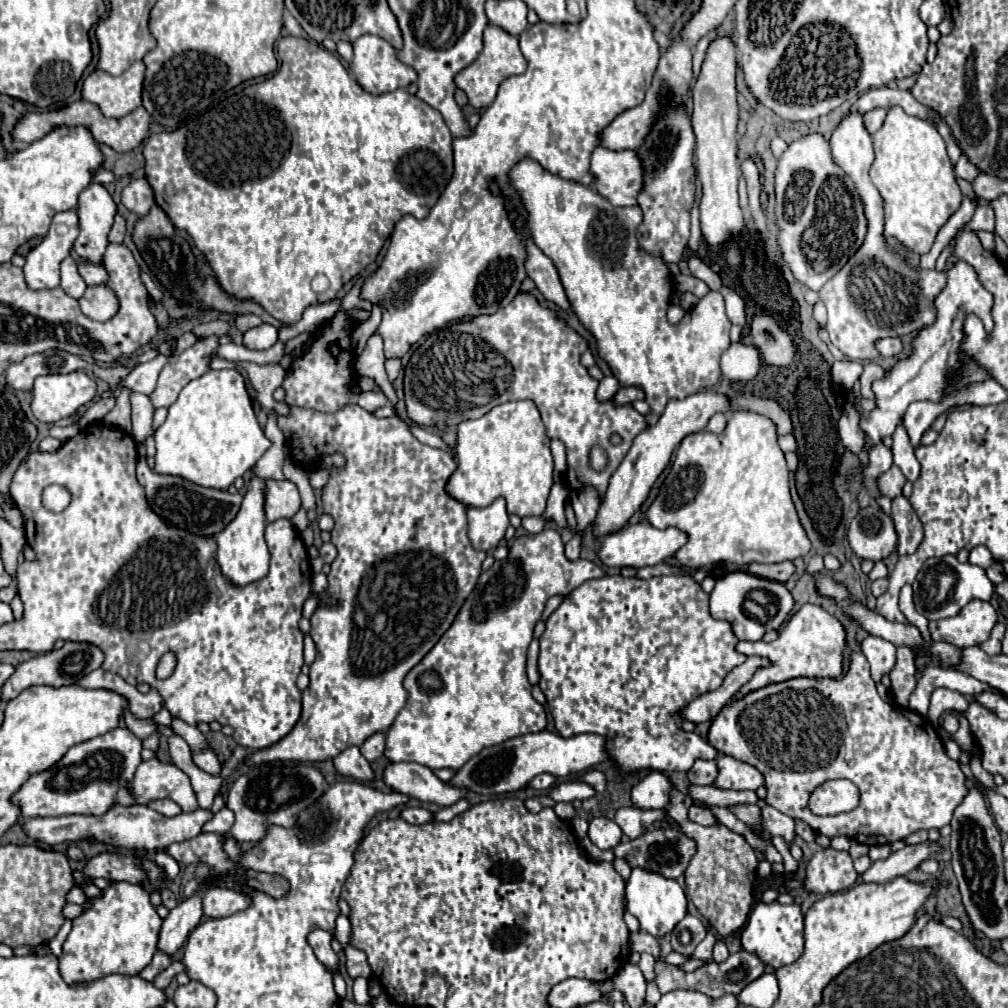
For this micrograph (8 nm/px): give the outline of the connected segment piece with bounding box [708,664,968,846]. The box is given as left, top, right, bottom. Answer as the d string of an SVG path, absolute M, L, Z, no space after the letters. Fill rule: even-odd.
M850 666L846 678L794 678L780 684L770 684L744 696L744 700L730 702L712 722L708 742L722 754L742 760L758 768L766 778L766 804L772 804L780 812L806 822L816 834L846 836L860 844L892 844L904 840L918 830L942 828L950 824L954 810L968 794L966 776L956 760L950 760L944 744L940 744L930 720L916 716L908 708L884 702L866 666ZM848 778L860 792L860 806L840 816L812 816L808 812L808 796L824 784L824 780Z

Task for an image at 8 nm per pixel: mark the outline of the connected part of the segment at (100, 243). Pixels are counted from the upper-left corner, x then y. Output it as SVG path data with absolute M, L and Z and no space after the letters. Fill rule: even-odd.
M92 182L78 196L76 210L80 220L80 234L74 242L74 250L80 258L90 260L92 264L100 264L108 246L106 236L114 222L116 204L102 184Z

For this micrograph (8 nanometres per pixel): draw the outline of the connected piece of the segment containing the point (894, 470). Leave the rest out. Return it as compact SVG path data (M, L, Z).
M894 464L890 466L890 470L886 470L884 474L880 474L878 480L876 480L878 490L880 490L884 496L888 496L888 498L896 498L896 496L900 496L900 494L902 494L902 486L904 486L904 482L906 482L904 474L902 474L900 468L894 466Z

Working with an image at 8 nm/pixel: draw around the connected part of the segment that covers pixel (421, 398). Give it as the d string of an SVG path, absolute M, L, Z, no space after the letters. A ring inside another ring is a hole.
M520 292L506 308L492 316L478 316L466 322L452 324L440 332L434 332L426 338L422 346L416 348L412 354L406 370L404 370L404 394L406 394L406 408L412 422L418 426L458 426L464 420L480 418L486 412L490 412L494 406L510 402L510 400L532 400L536 402L542 422L546 426L548 438L558 438L566 446L566 472L564 482L570 490L584 490L586 486L592 486L600 500L604 498L604 492L608 488L608 480L612 472L620 466L626 452L632 446L632 440L648 428L646 418L634 410L632 404L614 404L614 400L598 402L596 388L598 380L594 380L588 370L580 364L582 352L588 350L588 342L572 330L564 320L558 318L558 314L550 308L544 308L538 304L538 300L530 292ZM618 432L622 436L622 442L614 446L610 442L610 436ZM598 444L608 454L608 468L604 472L594 472L588 466L588 452L590 448Z

